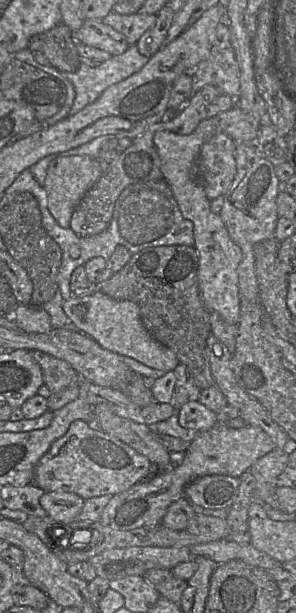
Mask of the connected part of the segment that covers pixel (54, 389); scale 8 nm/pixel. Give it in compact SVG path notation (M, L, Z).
M39 350L32 351L35 361L39 364L44 384L51 393L57 393L70 385L74 380L79 380L80 375L66 361Z

